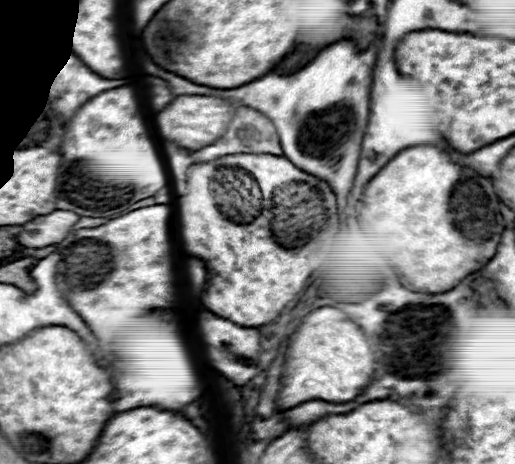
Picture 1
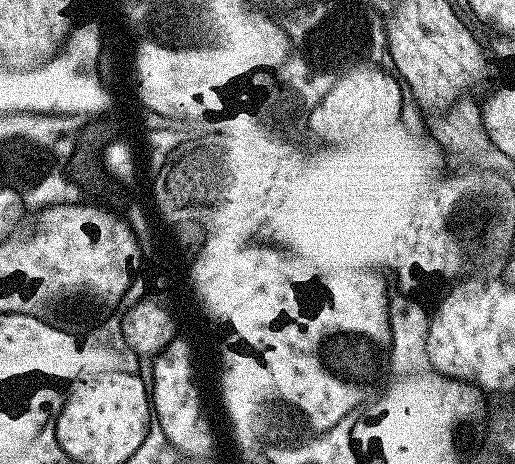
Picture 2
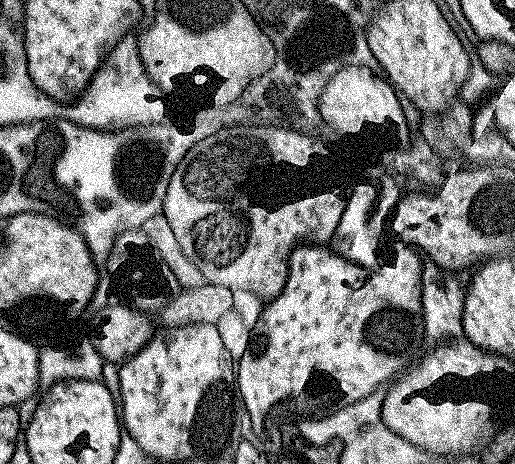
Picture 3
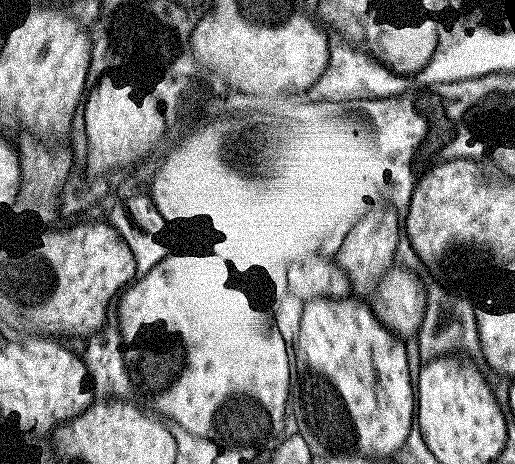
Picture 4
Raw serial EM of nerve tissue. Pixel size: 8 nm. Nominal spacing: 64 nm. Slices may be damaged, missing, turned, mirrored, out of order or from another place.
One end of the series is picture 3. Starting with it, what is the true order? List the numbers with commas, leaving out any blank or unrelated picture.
3, 4, 2, 1

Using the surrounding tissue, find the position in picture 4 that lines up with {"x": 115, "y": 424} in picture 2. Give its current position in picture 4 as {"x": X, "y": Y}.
{"x": 451, "y": 429}

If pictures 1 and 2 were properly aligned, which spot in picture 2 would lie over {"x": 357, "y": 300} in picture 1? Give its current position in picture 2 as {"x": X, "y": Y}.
{"x": 301, "y": 100}

